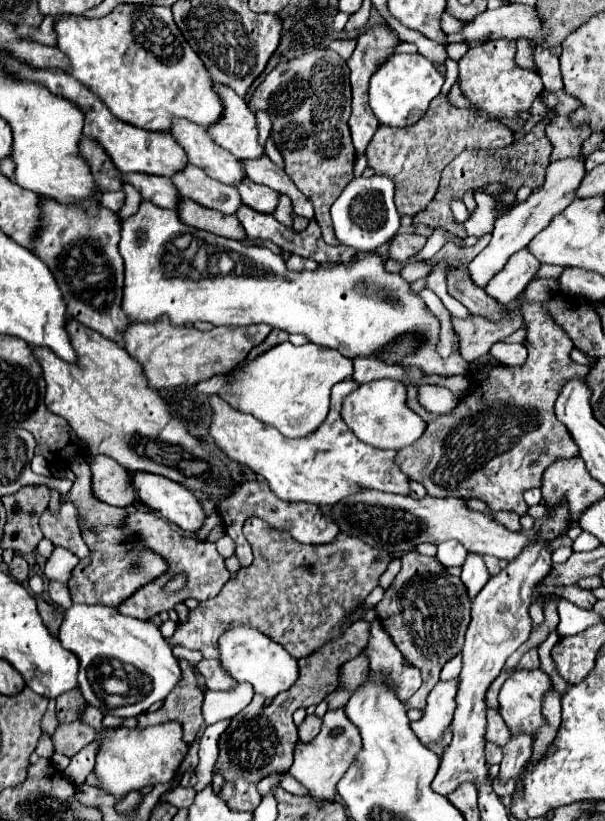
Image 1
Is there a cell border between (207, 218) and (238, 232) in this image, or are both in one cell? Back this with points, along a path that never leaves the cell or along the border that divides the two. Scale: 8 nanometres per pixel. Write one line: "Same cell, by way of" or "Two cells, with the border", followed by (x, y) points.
Same cell, by way of (223, 225)

